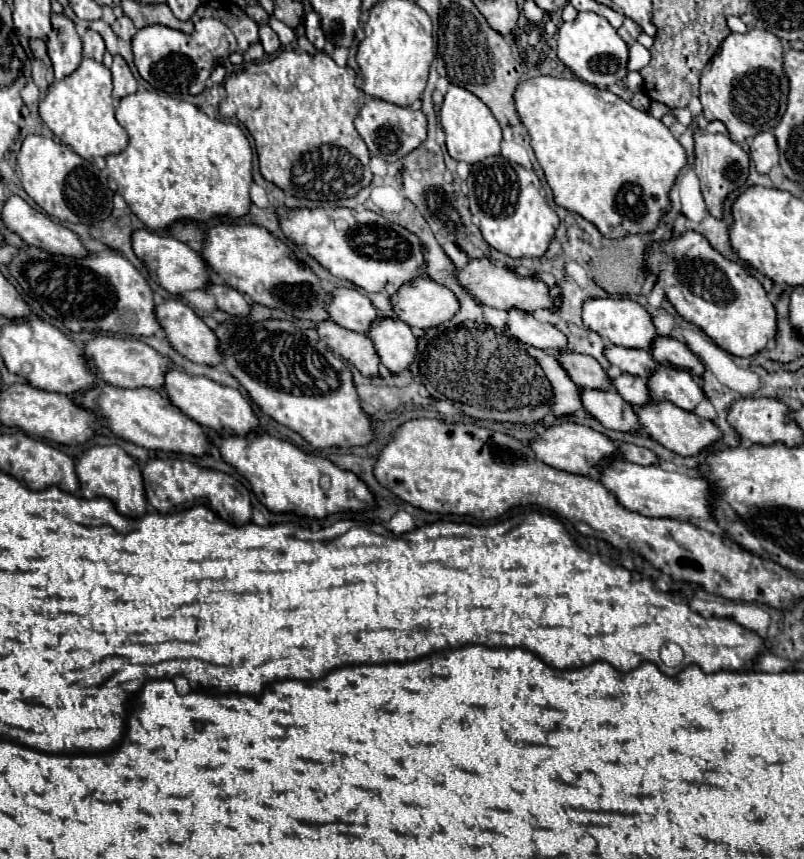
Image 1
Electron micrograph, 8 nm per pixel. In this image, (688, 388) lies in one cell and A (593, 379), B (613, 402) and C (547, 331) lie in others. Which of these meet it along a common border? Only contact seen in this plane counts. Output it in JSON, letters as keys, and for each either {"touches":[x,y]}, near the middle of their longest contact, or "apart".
{"A":"apart","B":"apart","C":"apart"}

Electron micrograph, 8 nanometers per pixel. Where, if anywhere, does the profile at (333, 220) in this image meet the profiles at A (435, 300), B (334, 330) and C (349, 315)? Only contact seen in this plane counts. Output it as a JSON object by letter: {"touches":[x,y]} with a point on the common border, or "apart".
{"A":{"touches":[405,284]},"B":"apart","C":{"touches":[358,288]}}

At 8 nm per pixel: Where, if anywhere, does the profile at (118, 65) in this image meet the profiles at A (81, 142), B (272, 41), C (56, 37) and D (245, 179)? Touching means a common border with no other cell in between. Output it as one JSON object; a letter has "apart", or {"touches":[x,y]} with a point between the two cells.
{"A":{"touches":[112,86]},"B":"apart","C":"apart","D":{"touches":[129,94]}}

